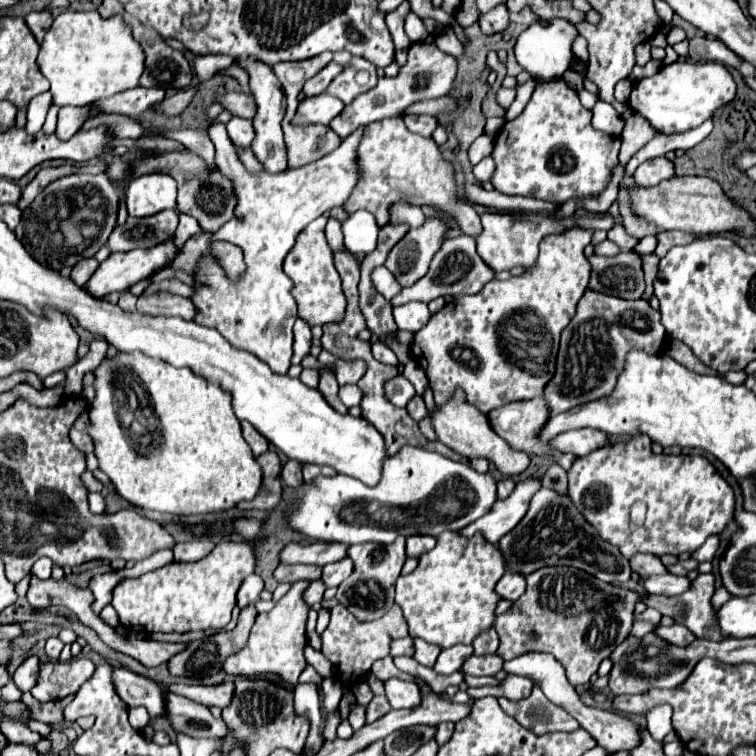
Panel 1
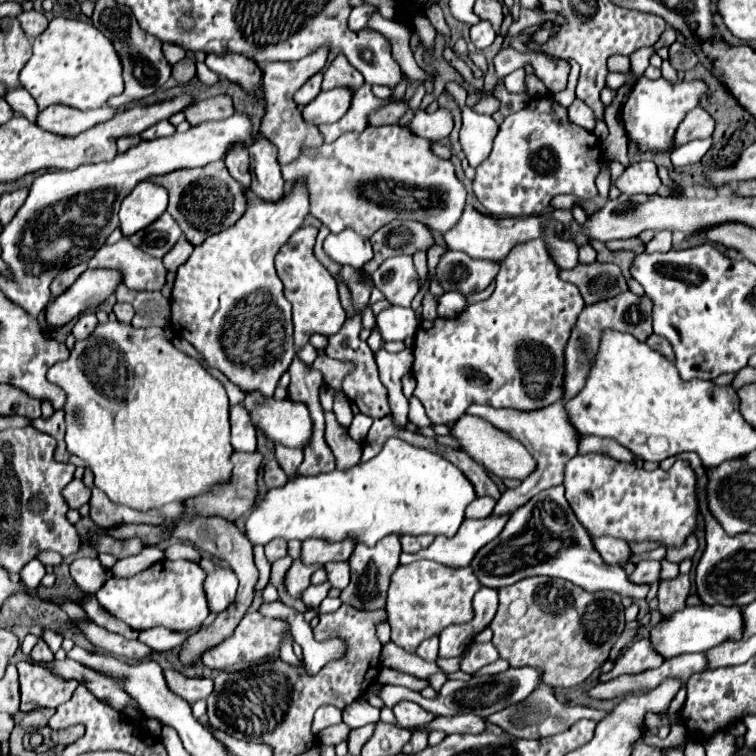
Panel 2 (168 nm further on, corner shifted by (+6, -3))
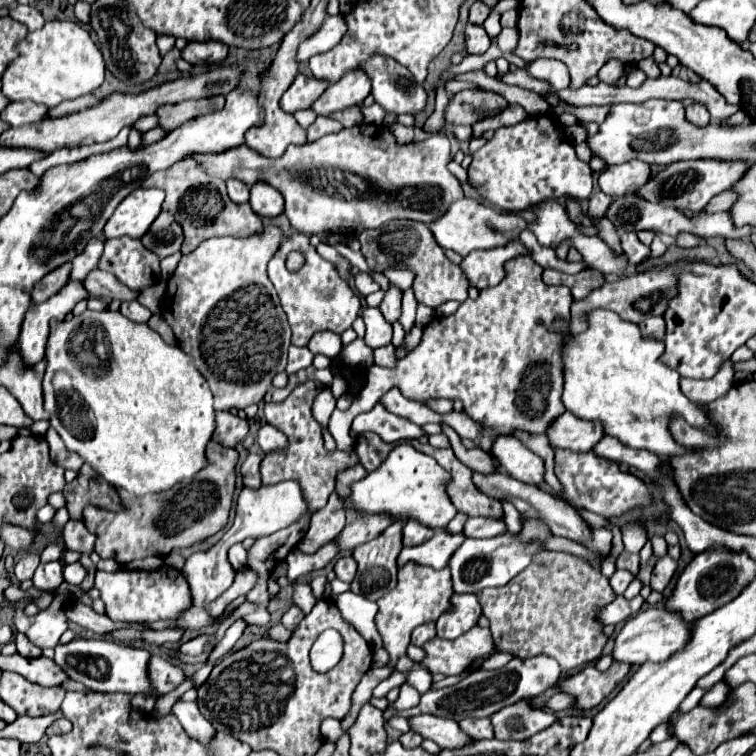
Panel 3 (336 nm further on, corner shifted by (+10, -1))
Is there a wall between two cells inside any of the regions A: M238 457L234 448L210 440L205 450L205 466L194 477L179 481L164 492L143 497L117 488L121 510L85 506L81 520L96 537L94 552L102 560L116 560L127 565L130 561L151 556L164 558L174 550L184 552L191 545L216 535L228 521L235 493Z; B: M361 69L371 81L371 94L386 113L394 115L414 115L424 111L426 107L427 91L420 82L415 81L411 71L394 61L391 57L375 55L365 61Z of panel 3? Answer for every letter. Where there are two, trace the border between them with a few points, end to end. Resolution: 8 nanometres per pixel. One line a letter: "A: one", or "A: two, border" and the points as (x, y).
A: one
B: one

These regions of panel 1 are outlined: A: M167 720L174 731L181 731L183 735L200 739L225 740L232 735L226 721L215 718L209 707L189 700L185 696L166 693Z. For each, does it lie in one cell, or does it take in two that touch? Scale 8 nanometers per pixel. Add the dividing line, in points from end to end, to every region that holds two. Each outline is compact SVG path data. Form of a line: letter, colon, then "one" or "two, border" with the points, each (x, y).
A: one

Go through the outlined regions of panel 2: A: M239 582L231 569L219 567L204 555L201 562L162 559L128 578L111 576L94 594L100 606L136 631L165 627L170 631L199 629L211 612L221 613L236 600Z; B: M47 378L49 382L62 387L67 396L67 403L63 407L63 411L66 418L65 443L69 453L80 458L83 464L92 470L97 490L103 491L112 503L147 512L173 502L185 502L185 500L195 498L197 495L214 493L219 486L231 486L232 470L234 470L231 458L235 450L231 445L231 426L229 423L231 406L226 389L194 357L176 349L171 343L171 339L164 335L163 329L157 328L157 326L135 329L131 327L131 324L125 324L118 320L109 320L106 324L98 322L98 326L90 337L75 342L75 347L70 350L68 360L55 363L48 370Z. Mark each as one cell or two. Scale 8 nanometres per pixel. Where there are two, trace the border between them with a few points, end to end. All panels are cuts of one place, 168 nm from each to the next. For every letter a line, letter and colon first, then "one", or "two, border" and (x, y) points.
A: two, border (201, 562), (206, 570), (206, 580), (203, 583), (203, 588), (211, 611)
B: one

